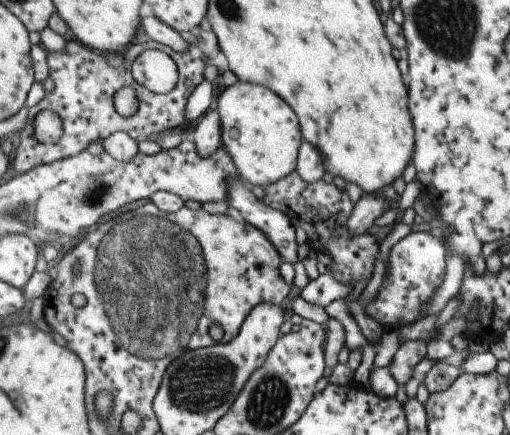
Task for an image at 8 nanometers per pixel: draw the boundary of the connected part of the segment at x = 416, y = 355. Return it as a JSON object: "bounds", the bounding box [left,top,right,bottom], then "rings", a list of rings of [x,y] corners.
{"bounds":[388,340,425,385],"rings":[[[407,340],[398,346],[388,365],[390,374],[398,384],[404,385],[408,378],[416,377],[410,374],[410,367],[425,357],[425,345],[421,340]]]}

